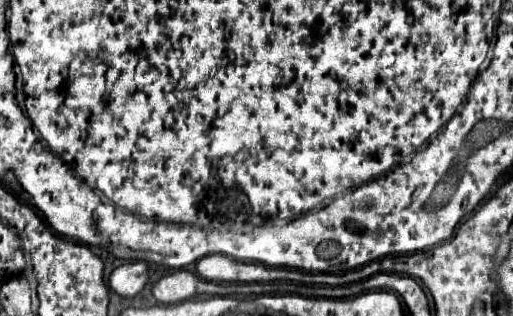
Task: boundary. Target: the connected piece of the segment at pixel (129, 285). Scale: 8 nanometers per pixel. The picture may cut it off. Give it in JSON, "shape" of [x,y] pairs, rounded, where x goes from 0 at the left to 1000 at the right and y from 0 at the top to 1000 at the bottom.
{"shape":[[[261,826],[222,851],[211,902],[218,921],[226,921],[238,940],[261,940],[281,915],[288,883],[292,883],[288,839],[281,826]]]}

